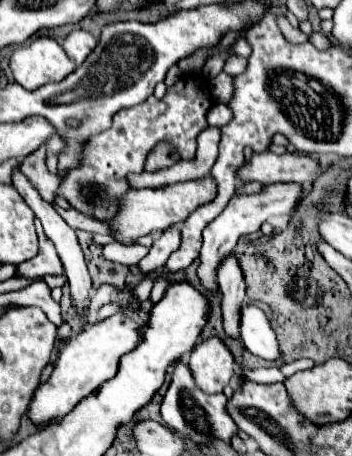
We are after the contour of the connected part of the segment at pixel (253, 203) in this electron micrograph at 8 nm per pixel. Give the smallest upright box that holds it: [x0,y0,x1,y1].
[197,182,305,294]

